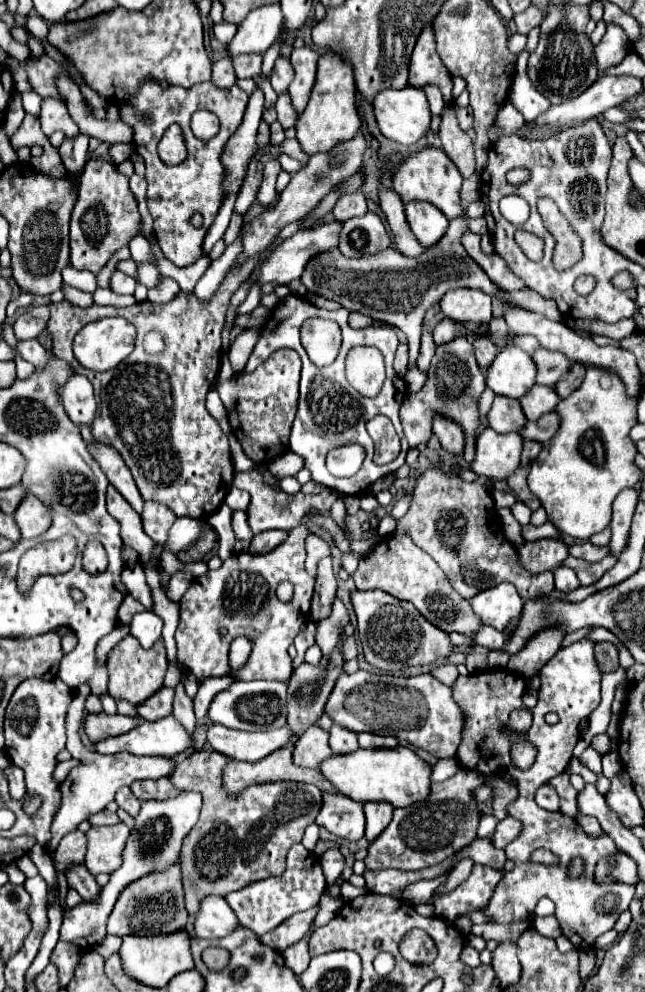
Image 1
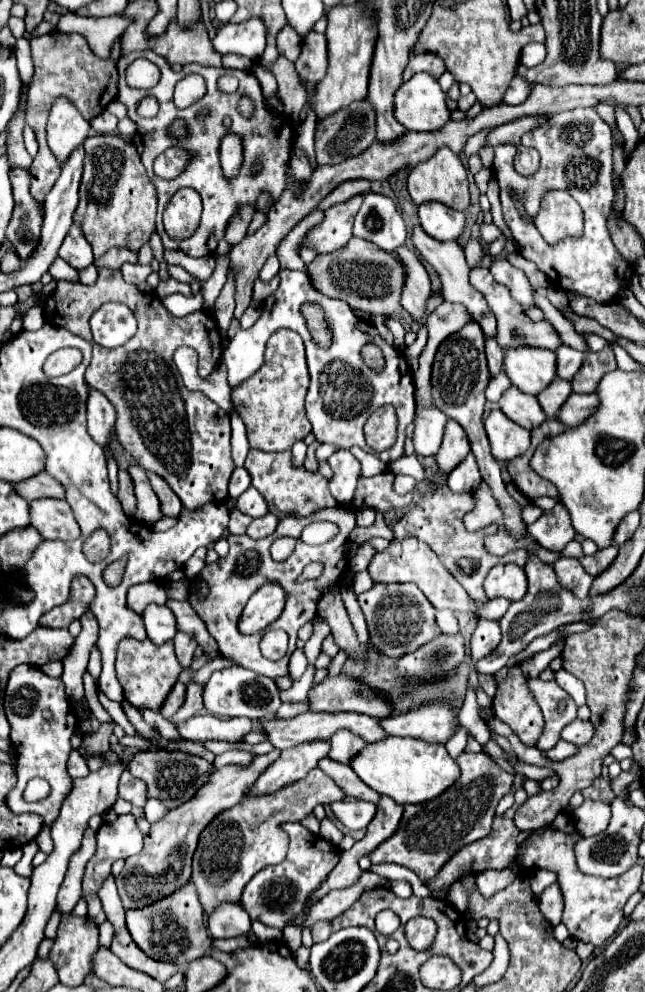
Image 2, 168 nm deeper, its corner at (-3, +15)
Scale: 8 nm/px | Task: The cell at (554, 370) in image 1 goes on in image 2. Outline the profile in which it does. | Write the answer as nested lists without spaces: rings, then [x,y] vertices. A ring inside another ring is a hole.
[[[561,344],[555,350],[555,354],[557,354],[557,376],[563,380],[571,380],[577,374],[577,368],[581,368],[585,356],[565,344]]]

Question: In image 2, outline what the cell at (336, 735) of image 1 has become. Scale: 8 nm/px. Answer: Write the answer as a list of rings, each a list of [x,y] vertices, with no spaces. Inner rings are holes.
[[[341,728],[337,730],[333,736],[331,736],[331,752],[329,752],[329,758],[337,760],[337,762],[343,762],[343,764],[349,764],[349,760],[365,746],[365,742],[361,740],[361,736],[353,734],[351,730],[347,728]]]

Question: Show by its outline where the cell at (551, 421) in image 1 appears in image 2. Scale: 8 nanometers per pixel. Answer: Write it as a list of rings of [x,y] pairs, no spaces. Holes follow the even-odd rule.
[[[573,394],[561,406],[557,420],[563,422],[565,426],[579,424],[579,422],[587,420],[597,410],[597,404],[599,404],[599,400],[595,394]]]

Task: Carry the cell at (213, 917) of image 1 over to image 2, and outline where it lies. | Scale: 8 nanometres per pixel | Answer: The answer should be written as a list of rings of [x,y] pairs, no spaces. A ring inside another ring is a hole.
[[[221,902],[207,920],[209,934],[213,938],[235,938],[247,936],[251,928],[251,918],[241,904],[235,902]]]

